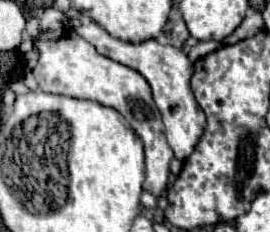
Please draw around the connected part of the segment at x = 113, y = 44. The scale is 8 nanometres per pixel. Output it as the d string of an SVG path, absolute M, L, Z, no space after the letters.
M89 18L81 20L81 26L77 28L77 32L81 38L85 38L89 44L93 44L99 54L137 70L149 82L149 86L153 90L153 100L163 116L167 142L169 142L171 150L175 152L175 156L179 160L185 160L193 152L193 148L205 128L205 114L199 114L199 104L195 102L191 86L189 86L191 74L193 74L193 64L187 58L187 54L171 44L159 44L157 40L145 40L141 44L121 42L121 40L109 36L97 22L93 22Z

